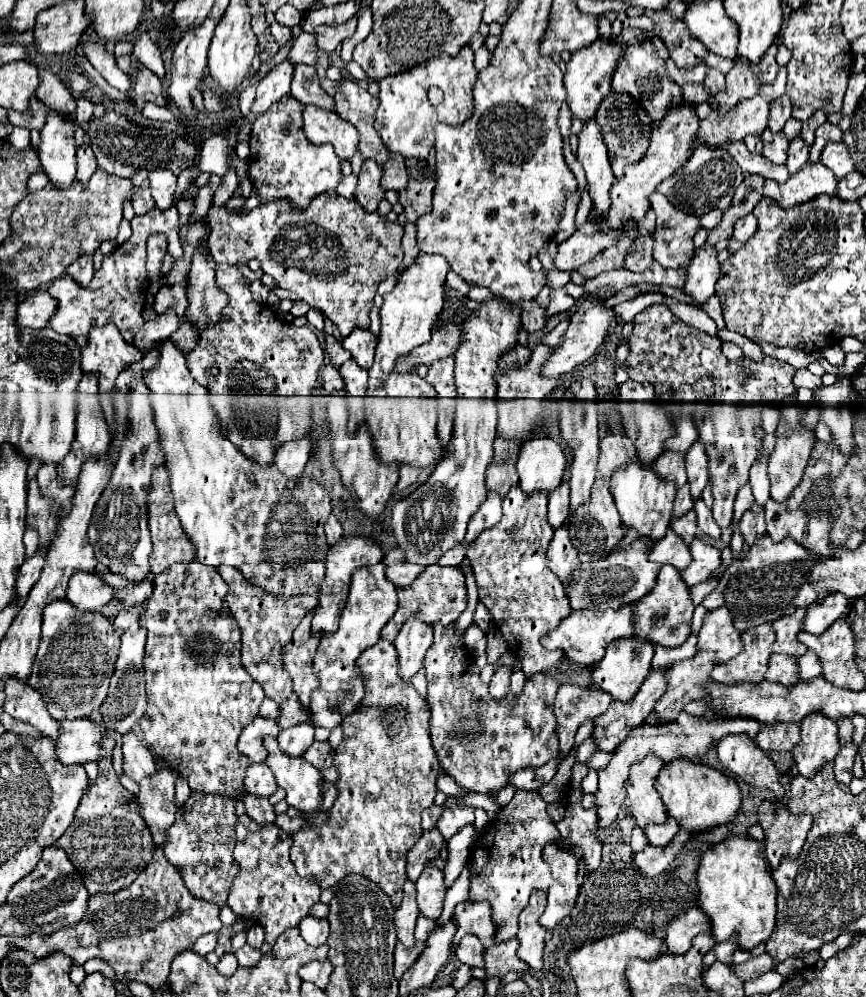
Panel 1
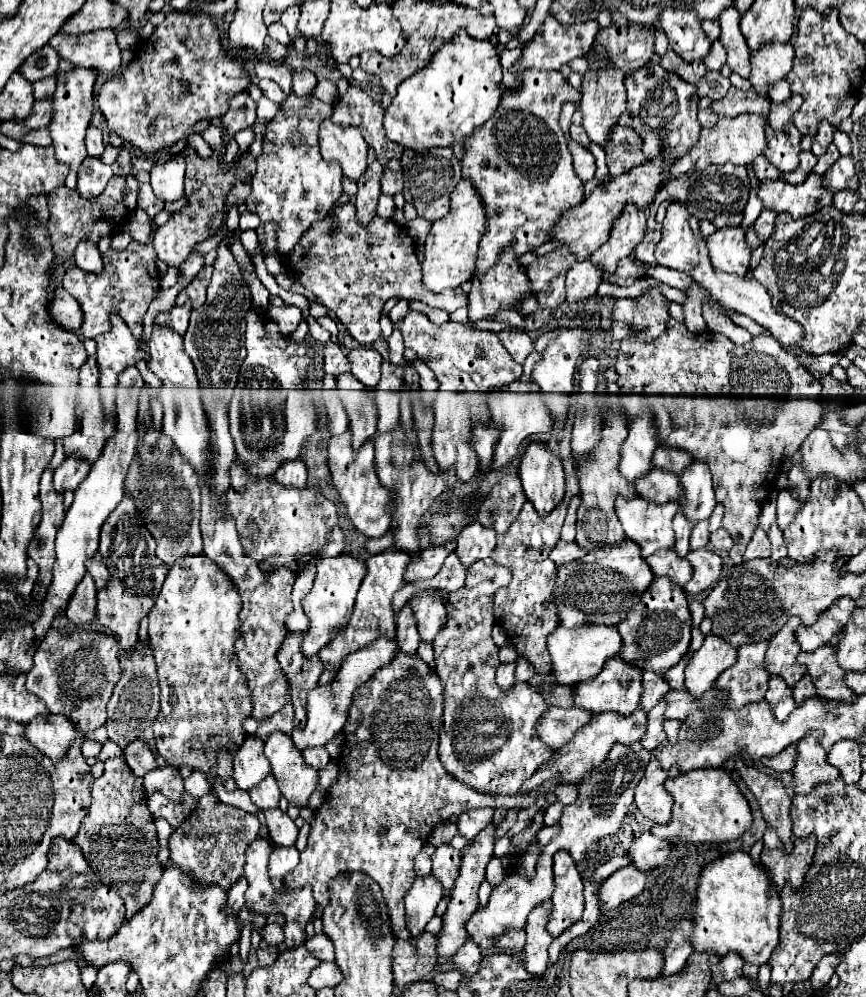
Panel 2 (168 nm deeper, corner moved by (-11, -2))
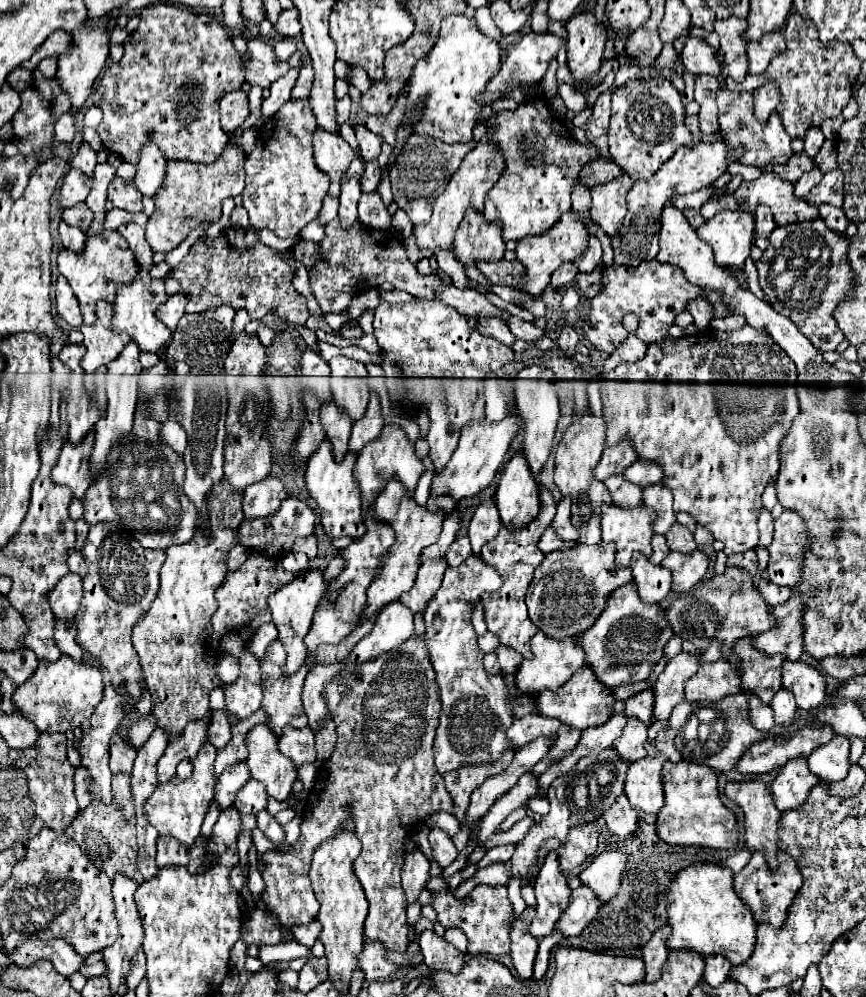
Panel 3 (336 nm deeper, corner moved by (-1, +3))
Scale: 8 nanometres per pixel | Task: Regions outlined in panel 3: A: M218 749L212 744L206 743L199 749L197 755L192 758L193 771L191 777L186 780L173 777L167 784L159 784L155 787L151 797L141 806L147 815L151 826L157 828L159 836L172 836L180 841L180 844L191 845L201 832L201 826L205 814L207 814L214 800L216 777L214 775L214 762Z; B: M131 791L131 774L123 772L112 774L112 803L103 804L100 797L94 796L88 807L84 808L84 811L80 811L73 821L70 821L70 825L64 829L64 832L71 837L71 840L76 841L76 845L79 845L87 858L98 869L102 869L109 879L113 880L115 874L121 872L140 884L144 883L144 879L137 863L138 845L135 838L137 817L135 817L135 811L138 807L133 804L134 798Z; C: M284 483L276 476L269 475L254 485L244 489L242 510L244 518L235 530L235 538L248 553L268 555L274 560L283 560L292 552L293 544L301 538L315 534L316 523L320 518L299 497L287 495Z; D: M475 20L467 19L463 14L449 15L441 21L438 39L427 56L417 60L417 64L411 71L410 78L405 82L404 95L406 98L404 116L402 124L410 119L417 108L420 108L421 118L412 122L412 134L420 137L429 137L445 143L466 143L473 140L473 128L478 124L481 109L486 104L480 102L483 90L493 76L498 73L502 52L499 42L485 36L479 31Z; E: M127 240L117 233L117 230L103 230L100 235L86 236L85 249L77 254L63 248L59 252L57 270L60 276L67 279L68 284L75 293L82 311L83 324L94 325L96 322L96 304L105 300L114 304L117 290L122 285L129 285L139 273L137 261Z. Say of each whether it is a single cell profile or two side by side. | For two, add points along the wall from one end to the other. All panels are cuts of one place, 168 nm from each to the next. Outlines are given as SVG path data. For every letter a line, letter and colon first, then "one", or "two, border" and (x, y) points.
A: one
B: one
C: two, border (287, 495), (278, 508), (270, 515), (244, 517)
D: one
E: one

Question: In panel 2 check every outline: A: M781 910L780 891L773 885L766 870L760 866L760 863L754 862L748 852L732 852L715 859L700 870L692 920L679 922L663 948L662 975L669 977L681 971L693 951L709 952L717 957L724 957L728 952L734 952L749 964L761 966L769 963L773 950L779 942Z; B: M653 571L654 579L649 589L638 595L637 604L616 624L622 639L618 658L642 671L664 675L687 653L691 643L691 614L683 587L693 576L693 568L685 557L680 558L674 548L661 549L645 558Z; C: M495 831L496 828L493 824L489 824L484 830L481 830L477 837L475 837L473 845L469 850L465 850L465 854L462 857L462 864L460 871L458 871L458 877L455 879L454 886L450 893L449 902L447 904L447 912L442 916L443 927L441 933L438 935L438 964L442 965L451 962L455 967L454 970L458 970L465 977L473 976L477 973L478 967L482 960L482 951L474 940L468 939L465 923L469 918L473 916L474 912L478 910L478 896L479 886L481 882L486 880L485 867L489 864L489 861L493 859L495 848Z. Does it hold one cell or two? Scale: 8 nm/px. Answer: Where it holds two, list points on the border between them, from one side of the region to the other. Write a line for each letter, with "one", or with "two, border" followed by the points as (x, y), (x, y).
A: two, border (692, 920), (693, 929), (689, 936), (689, 943), (693, 950)
B: two, border (654, 577), (663, 576), (672, 585), (682, 589)
C: two, border (468, 939), (452, 954), (449, 959), (450, 961)

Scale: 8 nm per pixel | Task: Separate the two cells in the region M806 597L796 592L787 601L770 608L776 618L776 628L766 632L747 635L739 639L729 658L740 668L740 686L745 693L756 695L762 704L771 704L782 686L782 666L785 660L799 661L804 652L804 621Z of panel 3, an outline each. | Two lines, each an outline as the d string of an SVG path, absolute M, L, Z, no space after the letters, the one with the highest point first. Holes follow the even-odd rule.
M796 592L791 595L787 601L782 604L772 606L770 608L772 616L776 618L776 628L766 632L756 634L753 639L756 649L759 649L767 656L774 656L779 653L786 656L786 660L799 661L802 653L804 652L804 621L803 614L805 610L806 597L802 593Z
M753 635L739 639L729 658L740 668L740 686L745 693L756 695L762 704L771 704L782 686L784 654L767 656L753 644Z

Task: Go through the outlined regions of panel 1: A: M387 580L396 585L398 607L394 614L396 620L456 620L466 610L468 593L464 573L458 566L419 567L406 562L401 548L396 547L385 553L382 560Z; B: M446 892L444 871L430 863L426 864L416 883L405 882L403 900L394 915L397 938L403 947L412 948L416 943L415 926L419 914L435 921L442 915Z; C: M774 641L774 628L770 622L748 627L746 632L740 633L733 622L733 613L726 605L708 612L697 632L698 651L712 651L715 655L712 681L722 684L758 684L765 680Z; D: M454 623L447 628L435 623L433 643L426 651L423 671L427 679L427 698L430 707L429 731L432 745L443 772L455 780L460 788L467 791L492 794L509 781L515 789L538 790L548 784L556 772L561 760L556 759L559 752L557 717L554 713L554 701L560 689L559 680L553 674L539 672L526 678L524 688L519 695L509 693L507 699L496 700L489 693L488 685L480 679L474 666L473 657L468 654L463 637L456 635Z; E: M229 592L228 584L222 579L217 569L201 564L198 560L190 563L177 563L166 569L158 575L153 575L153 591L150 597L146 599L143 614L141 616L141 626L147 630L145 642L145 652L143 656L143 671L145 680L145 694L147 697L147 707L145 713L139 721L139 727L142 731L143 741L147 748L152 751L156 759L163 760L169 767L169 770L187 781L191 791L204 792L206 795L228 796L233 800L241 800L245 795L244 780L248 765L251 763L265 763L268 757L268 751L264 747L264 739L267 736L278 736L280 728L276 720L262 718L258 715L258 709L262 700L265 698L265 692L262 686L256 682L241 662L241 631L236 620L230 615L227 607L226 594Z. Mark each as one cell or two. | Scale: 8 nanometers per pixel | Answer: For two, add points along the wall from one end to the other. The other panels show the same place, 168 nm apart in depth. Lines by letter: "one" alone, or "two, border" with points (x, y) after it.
A: two, border (423, 568), (407, 586), (397, 587)
B: two, border (415, 883), (416, 904), (421, 913)
C: two, border (741, 633), (742, 649), (728, 660), (716, 663)
D: two, border (555, 759), (550, 759), (538, 767), (528, 766), (522, 768), (516, 771), (509, 781)
E: two, border (258, 716), (240, 732), (236, 743), (236, 747), (251, 762)

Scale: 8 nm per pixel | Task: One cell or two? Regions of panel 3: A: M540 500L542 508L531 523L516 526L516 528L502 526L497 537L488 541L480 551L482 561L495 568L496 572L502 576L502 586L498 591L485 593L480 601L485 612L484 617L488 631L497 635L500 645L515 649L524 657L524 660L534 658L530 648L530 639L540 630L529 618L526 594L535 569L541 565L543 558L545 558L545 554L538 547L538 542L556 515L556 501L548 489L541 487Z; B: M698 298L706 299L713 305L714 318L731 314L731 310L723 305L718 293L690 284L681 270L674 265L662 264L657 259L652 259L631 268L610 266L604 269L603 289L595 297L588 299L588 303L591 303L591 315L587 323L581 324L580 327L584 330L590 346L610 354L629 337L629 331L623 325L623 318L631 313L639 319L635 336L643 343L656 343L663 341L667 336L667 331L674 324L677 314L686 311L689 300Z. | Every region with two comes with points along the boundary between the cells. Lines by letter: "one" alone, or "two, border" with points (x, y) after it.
A: one
B: one

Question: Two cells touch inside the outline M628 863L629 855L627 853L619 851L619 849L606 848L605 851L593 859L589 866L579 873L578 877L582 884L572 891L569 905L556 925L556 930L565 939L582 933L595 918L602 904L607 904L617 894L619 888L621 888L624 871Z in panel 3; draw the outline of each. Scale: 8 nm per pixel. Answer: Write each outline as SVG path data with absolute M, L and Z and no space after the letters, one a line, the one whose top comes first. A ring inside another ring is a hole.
M606 848L579 873L578 877L583 885L588 886L596 897L599 897L600 904L607 904L621 888L628 863L627 853L619 849Z
M581 884L572 891L569 905L557 921L556 930L565 939L578 936L595 918L601 906L599 897L588 886Z

